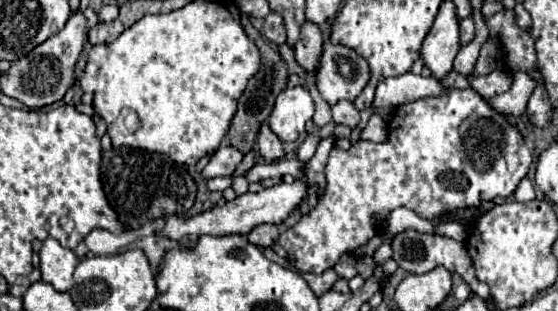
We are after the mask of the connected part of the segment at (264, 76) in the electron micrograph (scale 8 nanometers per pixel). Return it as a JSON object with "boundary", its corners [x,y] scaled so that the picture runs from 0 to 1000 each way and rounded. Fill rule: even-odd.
{"boundary":[[[439,93],[439,106],[446,113],[446,125],[464,151],[468,164],[468,183],[471,183],[471,215],[468,228],[446,260],[443,286],[435,293],[428,331],[425,331],[425,357],[414,383],[414,402],[410,402],[410,453],[418,473],[425,473],[432,492],[443,492],[453,466],[457,466],[457,441],[461,441],[461,421],[468,415],[468,395],[482,376],[486,350],[489,350],[489,331],[496,318],[496,305],[511,286],[511,267],[514,267],[514,209],[507,196],[507,183],[482,145],[471,132],[468,106],[461,93]]]}

